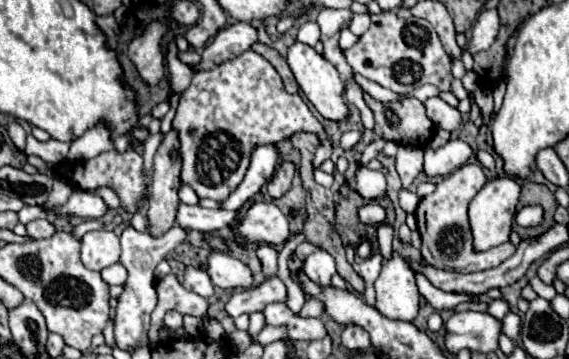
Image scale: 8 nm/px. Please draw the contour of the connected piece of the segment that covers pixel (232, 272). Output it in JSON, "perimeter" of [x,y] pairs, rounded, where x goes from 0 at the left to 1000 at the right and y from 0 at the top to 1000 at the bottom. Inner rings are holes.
{"perimeter":[[[369,702],[362,735],[366,735],[362,758],[366,758],[376,797],[436,802],[436,797],[446,791],[436,741],[411,713],[401,713],[401,708],[390,708],[390,702]]]}

